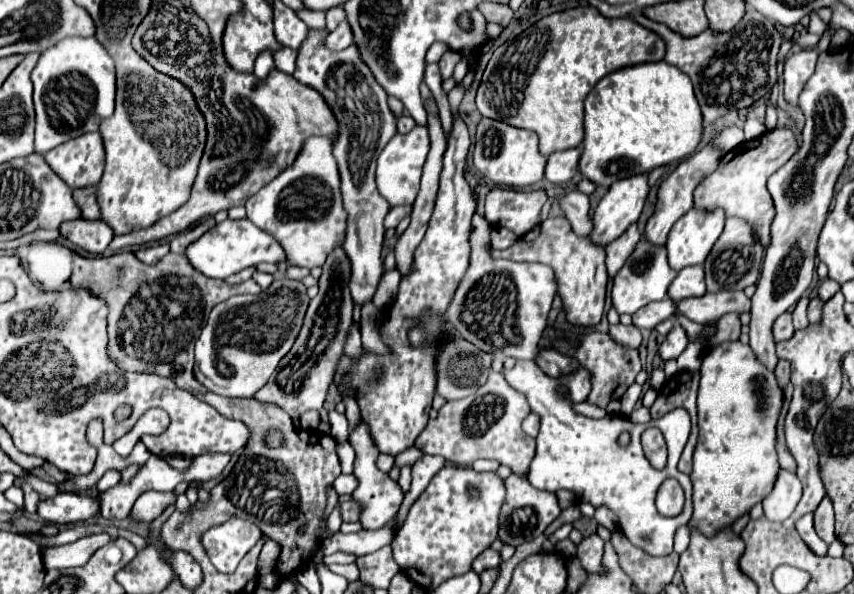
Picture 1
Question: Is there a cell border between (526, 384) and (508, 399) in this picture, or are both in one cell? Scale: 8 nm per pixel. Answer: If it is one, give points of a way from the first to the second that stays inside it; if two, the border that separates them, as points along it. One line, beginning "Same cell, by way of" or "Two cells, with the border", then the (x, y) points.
Two cells, with the border (502, 372), (509, 386), (525, 396), (530, 412)

